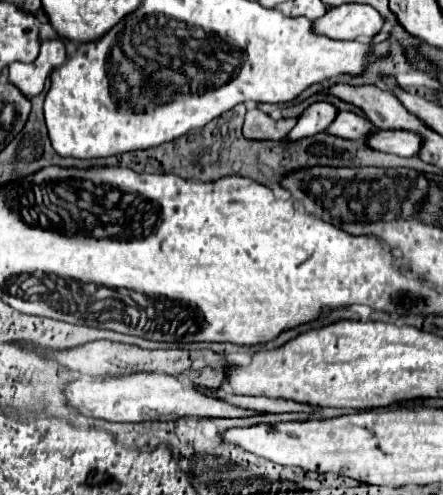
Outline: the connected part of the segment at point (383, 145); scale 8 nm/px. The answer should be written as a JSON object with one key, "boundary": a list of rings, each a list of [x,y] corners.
{"boundary":[[[375,130],[367,144],[381,152],[397,154],[397,156],[417,156],[423,146],[423,136],[407,130]]]}

